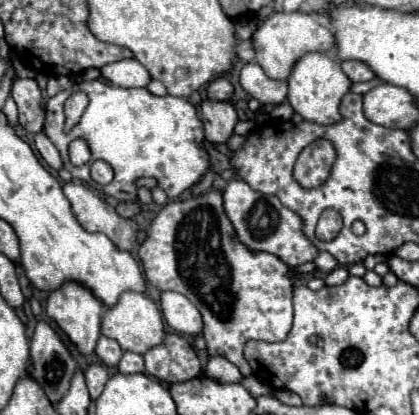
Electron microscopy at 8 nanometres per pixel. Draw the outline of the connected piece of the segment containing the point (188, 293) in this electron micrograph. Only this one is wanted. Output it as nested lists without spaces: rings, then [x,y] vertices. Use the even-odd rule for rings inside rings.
[[[207,191],[199,197],[163,205],[161,211],[153,217],[145,241],[139,245],[139,257],[143,261],[145,277],[153,287],[157,287],[159,291],[183,293],[199,309],[203,317],[203,337],[207,341],[209,355],[221,355],[229,359],[245,377],[251,375],[251,369],[247,369],[247,361],[243,357],[245,343],[249,339],[275,343],[283,341],[289,335],[293,325],[293,287],[297,283],[297,277],[315,271],[313,263],[303,263],[291,269],[277,255],[245,247],[237,239],[233,223],[225,215],[221,191]]]

